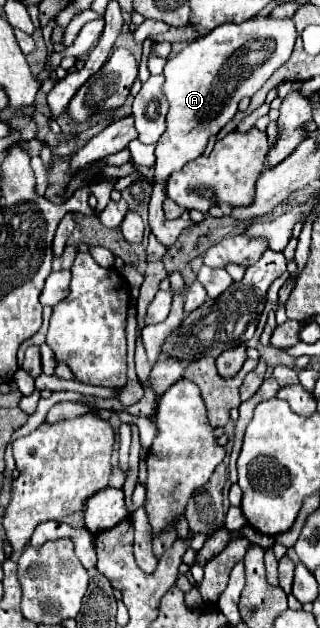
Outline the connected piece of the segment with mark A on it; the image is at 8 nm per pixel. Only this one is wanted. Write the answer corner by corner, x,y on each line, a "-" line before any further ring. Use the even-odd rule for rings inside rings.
255,17
251,21
245,21
245,23
227,23
227,25
219,25
217,29
213,29
209,35
189,43
179,55
175,57
169,57
167,65
165,65
165,85
163,85
163,91
165,91
165,97
171,105
169,113
167,113
167,129
165,133
161,135
159,143
157,143
157,163
155,163
155,185
153,185
153,193
151,193
151,201
149,201
149,227
153,231
153,235
157,237
157,241
165,247
173,247
173,243
177,241
179,233
187,227
195,225
194,222
189,220
180,221
167,221
163,217
163,201
165,201
165,191
163,191
163,183
165,179
173,173
173,171
179,171
185,163
197,159
199,155
203,155
205,147
207,147
207,141
211,135
217,135
231,119
233,115
237,113
237,105
243,97
253,97
261,87
263,83
291,57
291,51
293,51
293,45
295,45
295,39
297,39
297,29
295,29
295,23
291,19
273,19
273,17

